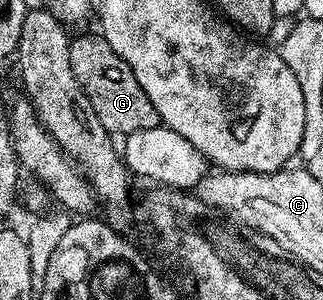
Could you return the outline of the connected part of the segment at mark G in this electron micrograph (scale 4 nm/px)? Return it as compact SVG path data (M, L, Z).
M95 34L75 36L72 39L70 69L74 69L74 77L78 85L82 85L82 93L90 97L90 105L94 105L98 121L102 121L104 128L114 137L125 137L138 130L161 126L158 109L154 109L150 97L146 97L146 89L138 85L130 65L126 65L126 61L114 53L103 34Z

